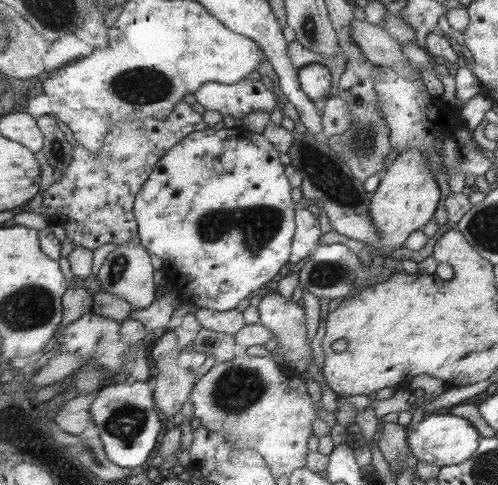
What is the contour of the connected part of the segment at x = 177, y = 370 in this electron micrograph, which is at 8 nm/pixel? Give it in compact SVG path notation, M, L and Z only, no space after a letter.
M171 330L157 340L152 350L156 370L155 402L170 419L175 412L180 412L185 402L191 401L196 371L190 370L189 367L181 368L177 363L179 355L190 348L190 345L179 346L177 334Z

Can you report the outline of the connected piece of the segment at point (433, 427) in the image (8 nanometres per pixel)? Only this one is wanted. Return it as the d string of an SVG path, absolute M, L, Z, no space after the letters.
M449 413L429 414L408 430L408 445L419 461L444 467L461 464L473 457L480 447L482 437L478 428L470 420Z

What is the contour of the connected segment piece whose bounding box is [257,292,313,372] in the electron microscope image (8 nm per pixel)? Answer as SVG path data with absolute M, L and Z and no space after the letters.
M279 292L269 294L260 301L258 305L258 312L260 314L259 322L270 328L279 338L280 344L274 354L281 357L281 362L291 364L295 370L299 372L308 372L309 362L313 359L311 354L311 340L307 339L307 318L305 318L305 310L301 302L287 301Z

